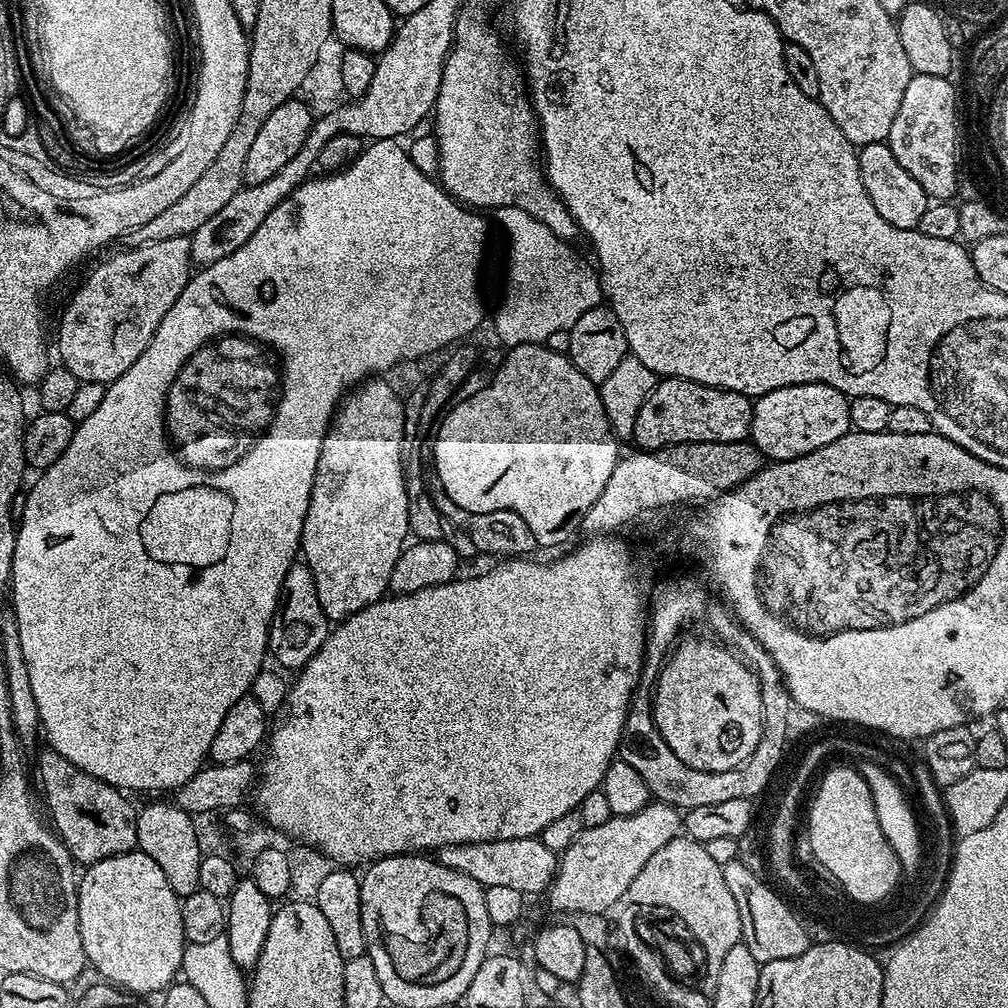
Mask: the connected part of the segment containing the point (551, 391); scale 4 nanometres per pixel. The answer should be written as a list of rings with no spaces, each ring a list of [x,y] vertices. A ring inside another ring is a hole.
[[[520,344],[516,348],[508,348],[506,354],[508,357],[501,362],[500,369],[495,369],[490,384],[478,394],[457,399],[447,409],[443,419],[439,421],[438,427],[440,426],[440,429],[437,430],[433,443],[437,472],[442,478],[446,494],[454,503],[462,506],[462,510],[470,510],[474,514],[490,514],[498,510],[524,512],[530,530],[534,530],[537,545],[541,549],[556,548],[559,544],[566,543],[575,532],[581,531],[585,512],[590,510],[590,506],[594,506],[594,502],[598,502],[598,494],[602,494],[606,482],[610,482],[610,474],[614,474],[614,466],[618,459],[618,451],[616,452],[618,441],[606,418],[606,410],[602,406],[599,387],[592,384],[590,378],[583,376],[572,365],[565,353],[551,352],[544,344]]]

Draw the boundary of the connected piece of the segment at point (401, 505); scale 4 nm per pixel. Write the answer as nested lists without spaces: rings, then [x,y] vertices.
[[[384,378],[365,379],[359,387],[349,391],[339,401],[328,433],[324,435],[302,526],[300,552],[303,563],[307,564],[310,574],[314,574],[318,602],[322,602],[329,621],[345,620],[358,610],[385,599],[389,591],[390,574],[394,574],[394,566],[410,536],[404,439],[404,402]]]

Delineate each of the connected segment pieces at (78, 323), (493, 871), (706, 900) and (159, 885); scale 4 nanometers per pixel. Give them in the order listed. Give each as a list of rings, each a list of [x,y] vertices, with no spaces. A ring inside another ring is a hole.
[[[179,236],[140,248],[129,247],[128,252],[102,261],[81,282],[60,316],[60,337],[56,340],[59,363],[74,378],[107,386],[138,362],[138,354],[150,346],[158,322],[166,318],[166,310],[178,302],[178,294],[188,284],[194,268],[191,245],[189,237]]]
[[[510,838],[494,842],[470,842],[455,844],[435,849],[434,858],[442,866],[450,870],[458,870],[466,874],[466,878],[474,878],[481,888],[490,886],[510,886],[514,890],[531,894],[531,892],[547,893],[552,886],[558,867],[557,853],[552,852],[540,838]]]
[[[686,834],[675,836],[650,857],[646,866],[642,866],[634,882],[630,882],[627,899],[633,900],[640,910],[665,908],[688,927],[689,934],[696,939],[695,947],[704,955],[704,977],[698,981],[698,987],[702,994],[711,998],[718,986],[722,958],[726,958],[726,953],[742,942],[742,917],[738,914],[734,894],[730,894],[730,889],[726,887],[722,865],[714,862],[698,841],[691,840]]]
[[[133,850],[87,865],[79,877],[76,897],[85,961],[91,967],[93,964],[104,975],[101,977],[107,983],[115,984],[133,994],[160,994],[177,979],[186,947],[180,913],[182,900],[174,894],[174,890],[170,890],[170,882],[166,882],[166,874],[158,870],[158,862],[154,862],[154,858],[139,850]]]

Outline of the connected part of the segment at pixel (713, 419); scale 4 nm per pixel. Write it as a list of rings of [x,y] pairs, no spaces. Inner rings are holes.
[[[669,376],[657,383],[642,410],[638,410],[632,440],[640,450],[659,450],[686,442],[748,440],[752,431],[752,405],[753,401],[741,392]]]

